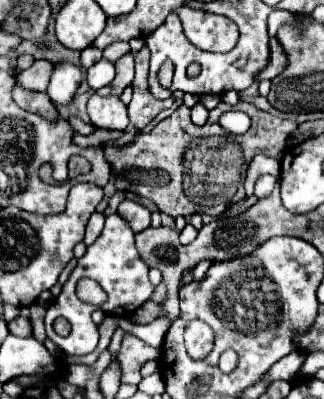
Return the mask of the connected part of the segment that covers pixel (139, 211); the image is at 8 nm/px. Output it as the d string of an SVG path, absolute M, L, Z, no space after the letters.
M128 199L122 201L118 207L118 215L130 223L134 233L150 227L150 211L136 201L128 201Z

